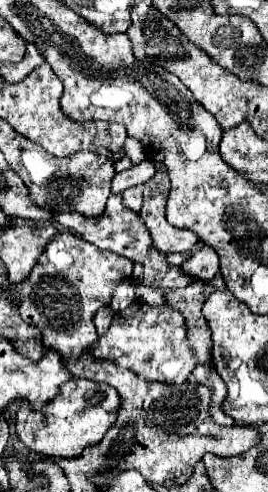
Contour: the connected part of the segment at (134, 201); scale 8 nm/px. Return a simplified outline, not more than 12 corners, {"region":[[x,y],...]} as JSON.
{"region":[[142,185],[126,189],[124,205],[142,209]]}

